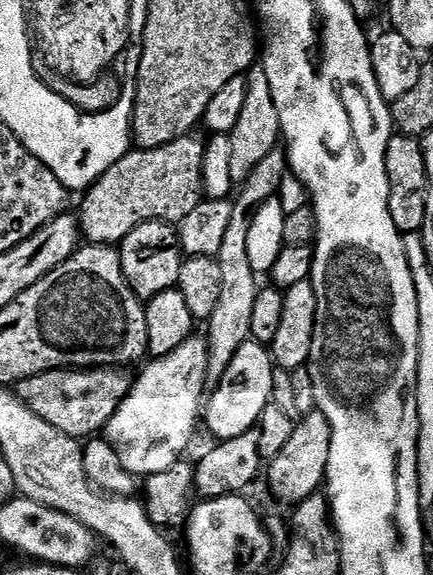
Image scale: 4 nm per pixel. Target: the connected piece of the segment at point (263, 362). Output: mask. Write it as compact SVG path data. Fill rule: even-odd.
M248 340L241 344L224 368L225 373L222 374L205 410L207 428L220 441L239 437L256 425L257 419L273 399L272 376L275 361L268 347L258 341Z

